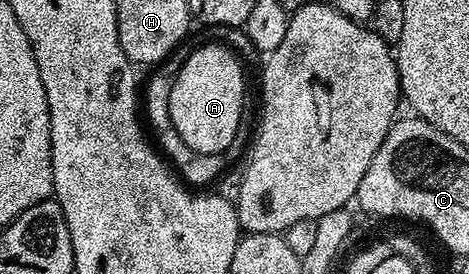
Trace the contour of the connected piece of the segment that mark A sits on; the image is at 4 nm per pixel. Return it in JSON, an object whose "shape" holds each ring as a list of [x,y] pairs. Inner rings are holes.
{"shape":[[[212,42],[190,51],[176,79],[173,82],[171,79],[166,97],[172,127],[190,148],[194,148],[194,152],[228,152],[244,118],[244,70],[226,47]]]}

